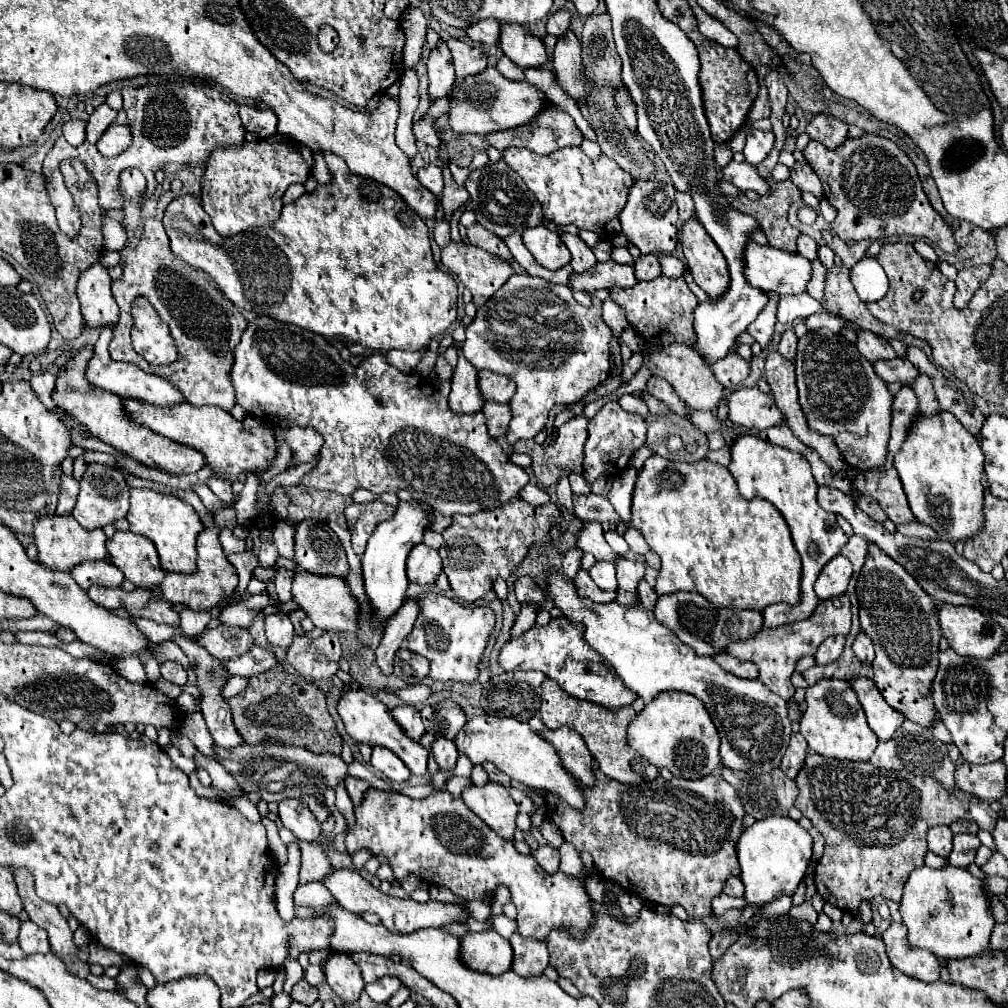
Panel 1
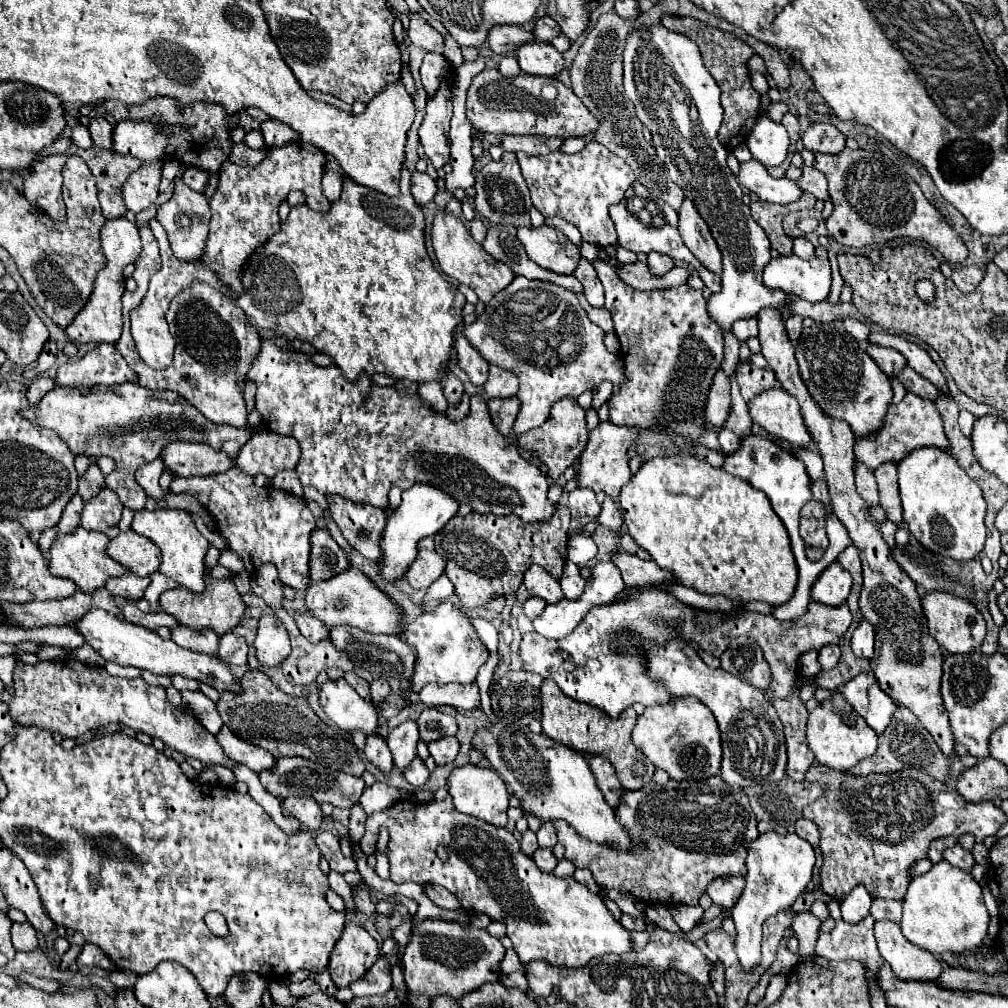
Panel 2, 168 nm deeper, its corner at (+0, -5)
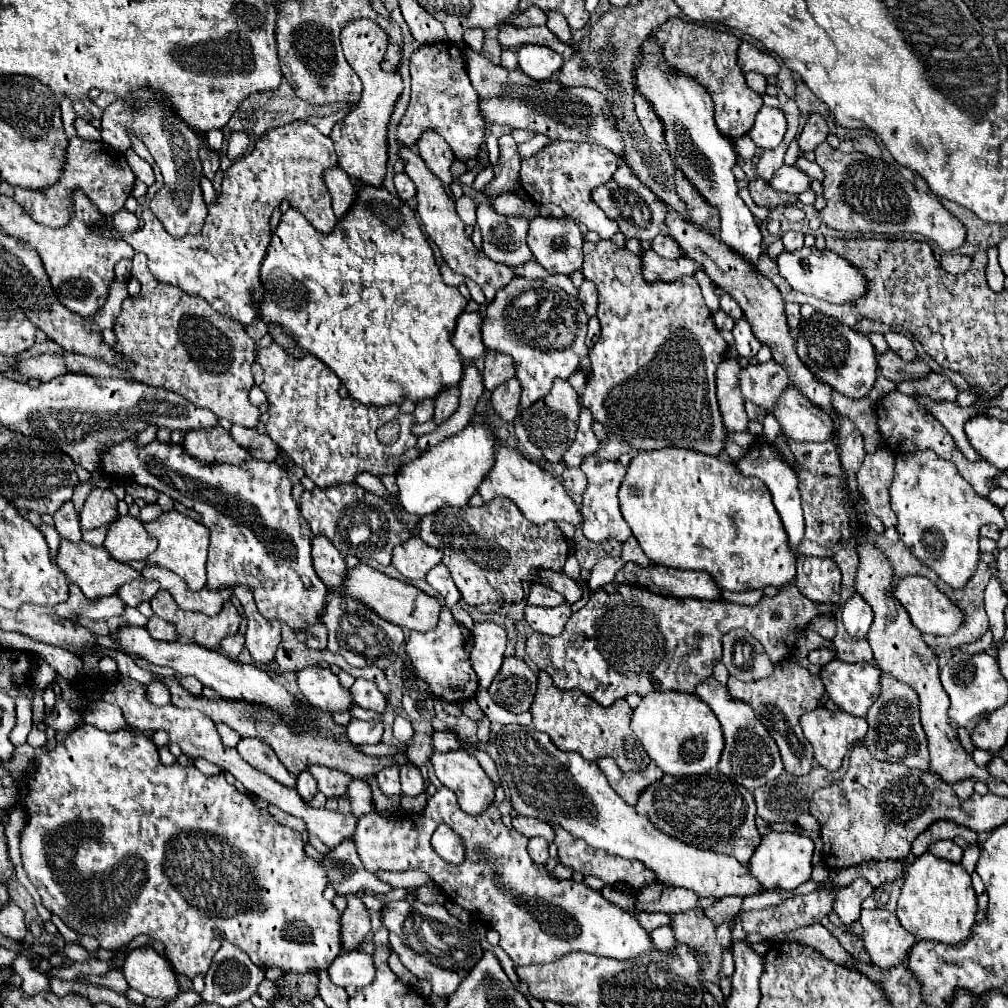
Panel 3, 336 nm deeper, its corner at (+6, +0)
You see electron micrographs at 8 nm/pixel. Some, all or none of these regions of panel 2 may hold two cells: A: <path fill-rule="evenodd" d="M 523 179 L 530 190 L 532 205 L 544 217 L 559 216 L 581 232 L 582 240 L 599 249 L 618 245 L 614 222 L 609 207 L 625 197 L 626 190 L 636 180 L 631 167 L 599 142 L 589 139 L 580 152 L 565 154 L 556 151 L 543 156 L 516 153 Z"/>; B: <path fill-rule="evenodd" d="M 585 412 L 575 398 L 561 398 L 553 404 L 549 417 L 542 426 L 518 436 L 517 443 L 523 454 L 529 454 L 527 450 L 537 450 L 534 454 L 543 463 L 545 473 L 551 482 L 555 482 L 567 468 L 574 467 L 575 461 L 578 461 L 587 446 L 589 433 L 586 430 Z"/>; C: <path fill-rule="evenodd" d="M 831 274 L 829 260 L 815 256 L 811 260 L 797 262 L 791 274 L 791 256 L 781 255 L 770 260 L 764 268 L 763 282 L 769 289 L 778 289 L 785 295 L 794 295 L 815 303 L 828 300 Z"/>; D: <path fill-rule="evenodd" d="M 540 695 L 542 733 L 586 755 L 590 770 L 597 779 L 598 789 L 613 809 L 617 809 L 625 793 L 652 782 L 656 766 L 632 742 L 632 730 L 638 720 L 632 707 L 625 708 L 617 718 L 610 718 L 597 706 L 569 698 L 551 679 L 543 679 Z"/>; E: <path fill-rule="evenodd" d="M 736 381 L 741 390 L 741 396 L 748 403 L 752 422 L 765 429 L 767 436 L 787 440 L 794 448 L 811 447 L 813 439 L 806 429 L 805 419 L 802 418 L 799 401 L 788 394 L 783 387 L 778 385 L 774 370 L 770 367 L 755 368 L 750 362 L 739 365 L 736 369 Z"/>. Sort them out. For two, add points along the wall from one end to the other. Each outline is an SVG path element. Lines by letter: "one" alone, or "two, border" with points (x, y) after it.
A: one
B: one
C: one
D: two, border (586, 755), (603, 755), (610, 762), (620, 783), (628, 790)
E: two, border (777, 385), (765, 389), (748, 403)

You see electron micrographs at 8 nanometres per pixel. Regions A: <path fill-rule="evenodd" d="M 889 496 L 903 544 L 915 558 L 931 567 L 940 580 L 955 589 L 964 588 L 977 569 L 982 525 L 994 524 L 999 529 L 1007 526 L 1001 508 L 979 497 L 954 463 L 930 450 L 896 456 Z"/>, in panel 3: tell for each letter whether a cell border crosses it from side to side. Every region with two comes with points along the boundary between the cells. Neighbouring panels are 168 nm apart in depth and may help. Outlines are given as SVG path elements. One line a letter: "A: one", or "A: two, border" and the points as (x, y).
A: one

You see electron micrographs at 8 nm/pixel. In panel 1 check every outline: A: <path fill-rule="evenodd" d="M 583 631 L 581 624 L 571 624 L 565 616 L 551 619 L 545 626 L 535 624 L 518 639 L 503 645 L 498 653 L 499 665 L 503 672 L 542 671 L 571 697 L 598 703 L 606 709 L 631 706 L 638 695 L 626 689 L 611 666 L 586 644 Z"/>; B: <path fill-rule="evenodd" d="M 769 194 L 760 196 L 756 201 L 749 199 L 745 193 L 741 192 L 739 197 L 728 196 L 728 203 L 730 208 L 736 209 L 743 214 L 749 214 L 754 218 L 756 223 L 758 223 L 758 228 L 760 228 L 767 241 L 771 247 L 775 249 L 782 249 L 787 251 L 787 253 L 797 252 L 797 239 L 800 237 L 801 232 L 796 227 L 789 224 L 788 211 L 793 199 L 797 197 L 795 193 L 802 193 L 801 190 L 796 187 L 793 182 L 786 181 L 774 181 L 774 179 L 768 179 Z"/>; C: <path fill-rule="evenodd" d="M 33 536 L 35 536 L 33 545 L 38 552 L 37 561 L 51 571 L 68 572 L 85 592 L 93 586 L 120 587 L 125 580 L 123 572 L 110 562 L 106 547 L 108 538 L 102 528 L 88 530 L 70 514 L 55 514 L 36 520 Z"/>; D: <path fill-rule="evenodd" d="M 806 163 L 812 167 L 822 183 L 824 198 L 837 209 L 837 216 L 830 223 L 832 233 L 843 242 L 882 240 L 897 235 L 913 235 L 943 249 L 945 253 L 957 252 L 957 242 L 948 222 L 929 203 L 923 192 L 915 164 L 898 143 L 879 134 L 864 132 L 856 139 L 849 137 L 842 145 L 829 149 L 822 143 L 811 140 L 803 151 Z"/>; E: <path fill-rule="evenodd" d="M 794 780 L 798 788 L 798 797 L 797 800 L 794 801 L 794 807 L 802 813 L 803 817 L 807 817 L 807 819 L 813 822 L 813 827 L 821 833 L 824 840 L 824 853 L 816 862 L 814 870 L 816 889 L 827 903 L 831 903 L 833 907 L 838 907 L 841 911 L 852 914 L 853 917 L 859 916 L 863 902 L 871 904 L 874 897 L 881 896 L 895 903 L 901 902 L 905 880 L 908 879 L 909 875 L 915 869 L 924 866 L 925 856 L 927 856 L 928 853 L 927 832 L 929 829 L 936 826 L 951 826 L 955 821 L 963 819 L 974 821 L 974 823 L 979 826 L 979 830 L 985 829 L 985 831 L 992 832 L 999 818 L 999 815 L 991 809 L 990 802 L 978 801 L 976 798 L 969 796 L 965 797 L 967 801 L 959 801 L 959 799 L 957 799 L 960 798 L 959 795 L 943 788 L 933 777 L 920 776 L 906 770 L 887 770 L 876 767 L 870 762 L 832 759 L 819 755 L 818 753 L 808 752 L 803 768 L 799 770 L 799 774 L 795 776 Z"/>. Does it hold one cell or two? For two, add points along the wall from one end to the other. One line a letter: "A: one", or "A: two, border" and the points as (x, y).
A: one
B: one
C: two, border (109, 560), (83, 560), (68, 571)
D: one
E: one

